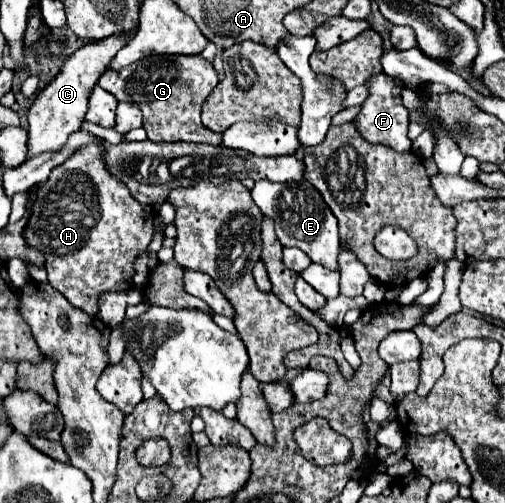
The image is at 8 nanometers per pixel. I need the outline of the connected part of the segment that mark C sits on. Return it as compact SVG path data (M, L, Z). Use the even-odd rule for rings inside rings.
M138 28L130 30L130 34L104 38L102 42L88 42L64 60L60 72L36 94L34 104L28 110L28 158L62 150L68 136L82 128L92 88L98 84L100 74L106 72L106 66L110 66L114 60L114 54L118 54L118 50L126 46L126 42L130 42L136 32Z

